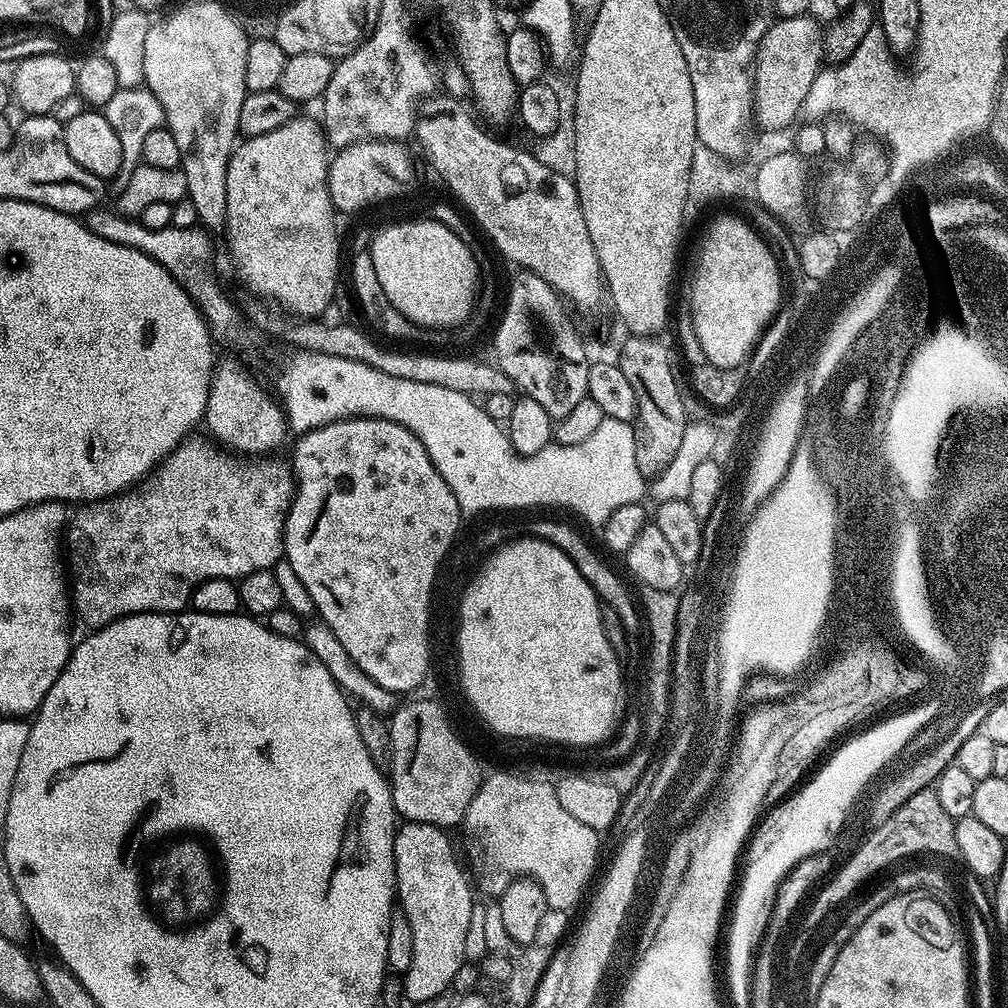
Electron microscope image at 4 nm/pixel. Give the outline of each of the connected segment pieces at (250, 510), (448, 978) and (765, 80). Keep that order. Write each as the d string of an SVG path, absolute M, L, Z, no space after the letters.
M196 435L181 440L139 484L111 498L81 503L77 507L80 509L71 513L66 525L66 572L70 577L70 604L74 612L76 608L85 629L105 628L122 616L133 616L139 612L183 612L189 607L193 590L202 582L214 578L236 582L246 574L254 574L254 570L275 569L276 563L284 556L284 524L294 495L293 469L285 461L284 465L280 460L272 460L276 458L249 458L221 446L215 439L203 440Z
M410 820L397 827L394 838L398 904L410 922L410 930L414 930L414 958L410 961L410 970L402 976L404 996L413 1005L445 995L449 991L447 988L455 982L460 967L465 967L466 964L464 958L466 930L470 930L470 910L474 903L474 897L472 897L474 888L462 864L460 869L460 864L456 861L456 852L452 849L448 836L449 833L443 828Z
M811 15L777 19L766 30L754 61L754 120L768 132L791 129L822 67L822 24Z

